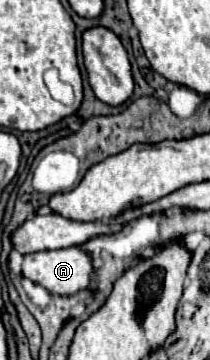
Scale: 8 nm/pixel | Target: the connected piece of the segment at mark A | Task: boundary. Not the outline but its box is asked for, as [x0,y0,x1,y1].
[21,246,93,296]

